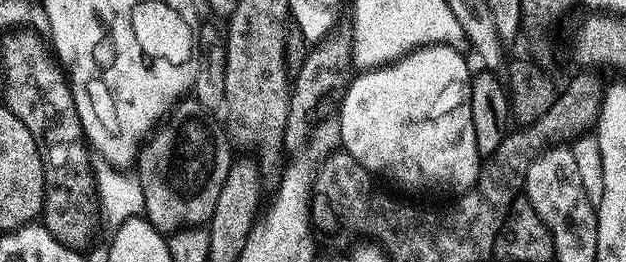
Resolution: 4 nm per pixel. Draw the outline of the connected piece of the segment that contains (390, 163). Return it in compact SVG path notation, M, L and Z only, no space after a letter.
M424 44L421 48L414 48L405 56L400 56L392 64L383 64L379 68L370 68L357 74L361 76L354 75L340 97L342 98L340 147L349 152L351 158L355 158L355 162L362 164L367 171L378 177L386 176L387 179L394 180L405 188L422 188L425 192L453 192L452 194L468 192L477 183L483 157L475 146L475 122L471 118L471 86L473 85L471 71L469 72L469 64L460 56L461 54L449 44Z

